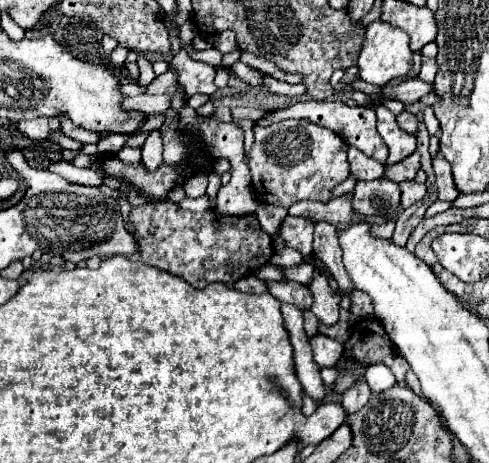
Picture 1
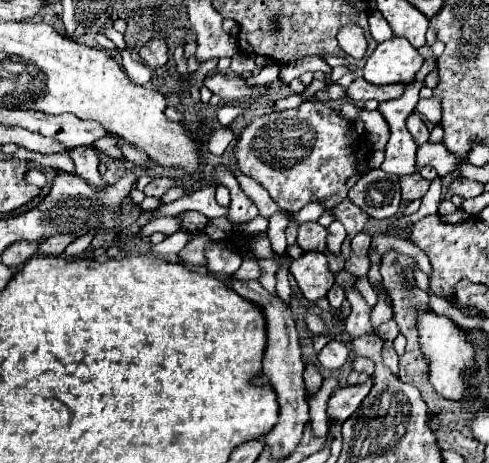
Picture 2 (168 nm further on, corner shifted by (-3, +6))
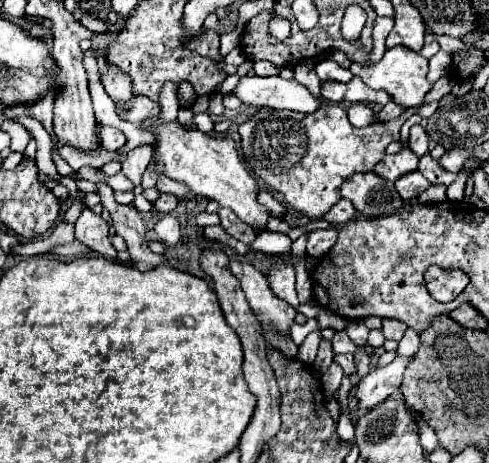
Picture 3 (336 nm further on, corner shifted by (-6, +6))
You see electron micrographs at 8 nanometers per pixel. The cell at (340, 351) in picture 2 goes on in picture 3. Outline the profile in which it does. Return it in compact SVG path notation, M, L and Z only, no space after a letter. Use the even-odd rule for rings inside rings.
M336 354L334 362L344 370L344 374L356 372L356 368L354 368L354 356L352 354Z

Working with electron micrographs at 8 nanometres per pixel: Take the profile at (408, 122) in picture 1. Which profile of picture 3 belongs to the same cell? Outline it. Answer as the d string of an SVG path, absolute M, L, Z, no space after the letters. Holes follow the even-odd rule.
M420 124L410 128L410 140L408 140L408 146L410 146L412 152L418 154L418 156L424 156L424 154L428 152L428 134L424 132L424 128L422 128Z

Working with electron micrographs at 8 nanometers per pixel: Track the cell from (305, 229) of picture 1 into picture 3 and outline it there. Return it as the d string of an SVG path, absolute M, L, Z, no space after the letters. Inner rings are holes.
M330 228L330 230L312 230L312 232L308 232L306 250L308 250L310 256L322 258L322 254L328 254L330 248L336 244L336 238L338 238L338 232L334 228Z

